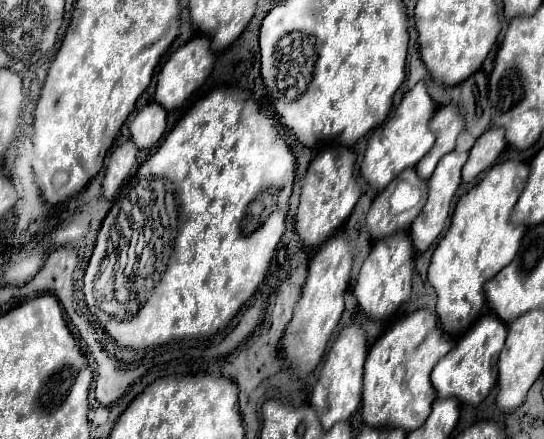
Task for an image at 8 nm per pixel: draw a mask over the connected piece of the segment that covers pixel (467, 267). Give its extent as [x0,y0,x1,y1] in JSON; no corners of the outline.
[427,161,527,335]

